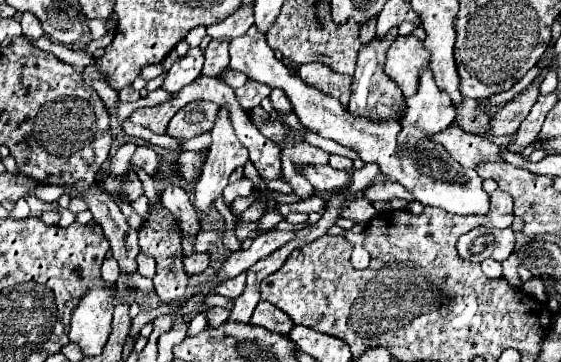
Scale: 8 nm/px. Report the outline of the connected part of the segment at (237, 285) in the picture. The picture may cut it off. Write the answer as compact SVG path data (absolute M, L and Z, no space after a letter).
M238 274L236 278L230 278L228 282L224 282L220 286L214 286L214 294L226 296L230 300L236 300L244 290L244 282L246 282L246 274Z

